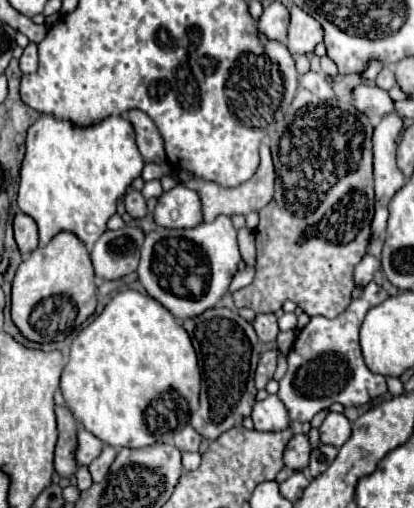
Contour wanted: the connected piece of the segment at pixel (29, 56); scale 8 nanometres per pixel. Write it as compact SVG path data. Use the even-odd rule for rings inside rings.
M33 42L25 48L19 64L21 64L23 74L33 74L37 70L37 46Z

